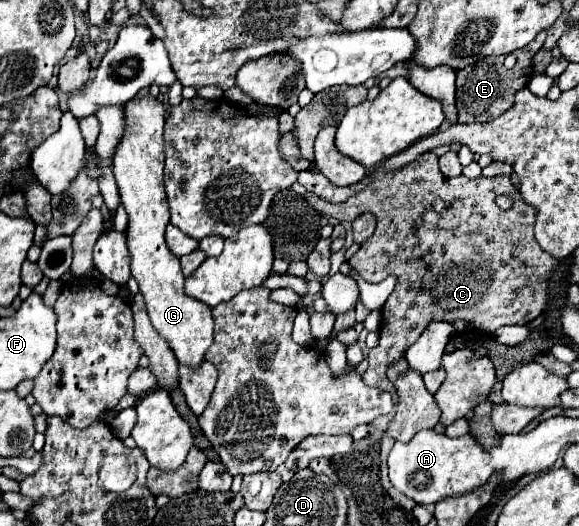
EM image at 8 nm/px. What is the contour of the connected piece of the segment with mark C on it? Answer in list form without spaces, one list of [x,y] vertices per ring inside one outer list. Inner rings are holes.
[[[429,151],[421,153],[415,161],[403,165],[401,169],[377,169],[373,173],[373,181],[343,203],[327,203],[325,199],[319,199],[311,193],[305,193],[305,197],[321,215],[329,215],[337,221],[351,221],[361,213],[373,213],[377,217],[373,239],[367,239],[361,249],[349,259],[349,265],[369,283],[379,283],[389,275],[397,277],[395,291],[383,305],[379,345],[373,347],[367,355],[369,369],[363,375],[363,381],[371,387],[389,393],[395,391],[393,383],[387,379],[387,365],[403,357],[403,351],[419,339],[419,335],[431,321],[467,319],[477,329],[495,333],[503,325],[525,325],[539,317],[547,307],[549,281],[553,269],[559,265],[559,259],[547,255],[535,241],[535,209],[529,203],[523,203],[519,189],[515,189],[511,179],[505,175],[479,179],[467,179],[465,175],[459,175],[449,179],[439,171],[437,155]],[[497,195],[511,197],[511,209],[503,211],[495,203]]]

